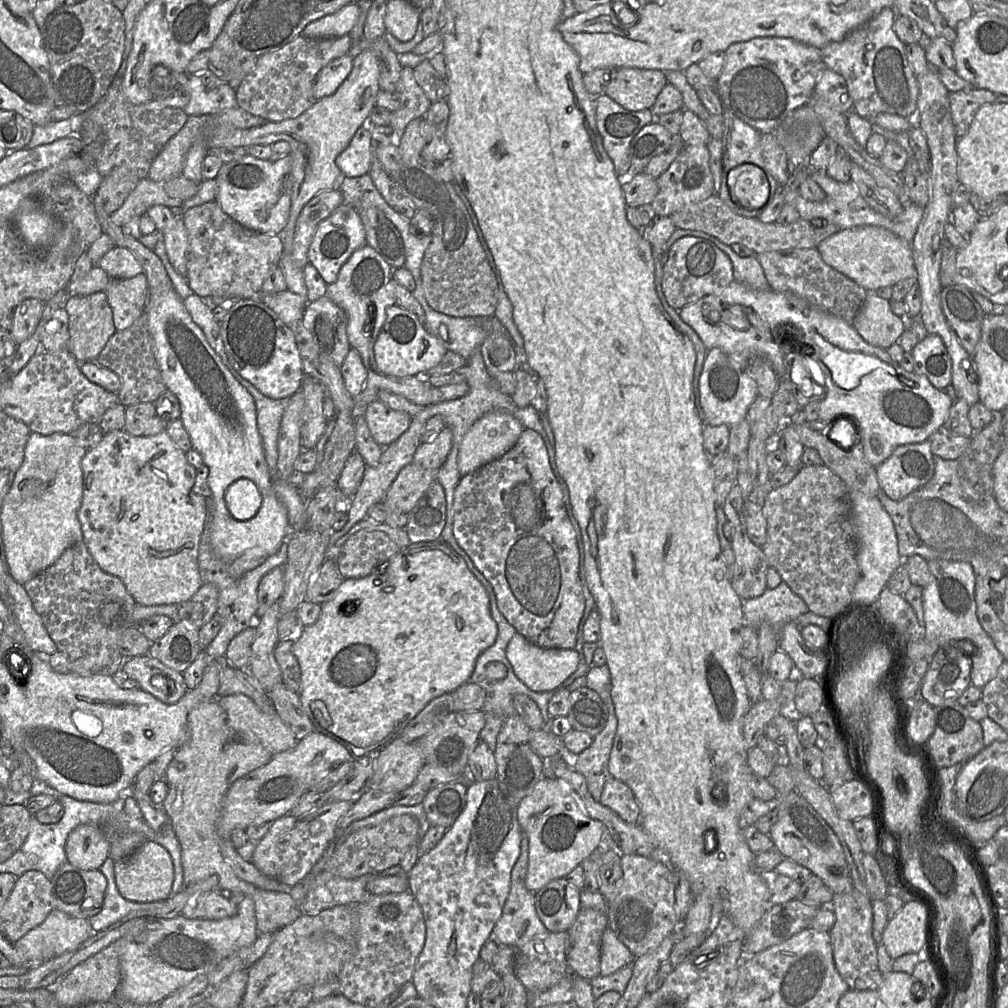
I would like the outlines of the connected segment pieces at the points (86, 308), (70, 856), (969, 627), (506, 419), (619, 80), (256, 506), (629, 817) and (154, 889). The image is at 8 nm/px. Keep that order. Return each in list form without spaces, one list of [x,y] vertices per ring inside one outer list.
[[[100,291],[89,295],[68,296],[63,308],[66,310],[69,318],[67,349],[79,363],[95,361],[109,338],[117,331],[106,292]]]
[[[82,824],[69,834],[65,853],[67,861],[82,870],[97,870],[109,857],[111,843],[93,825]]]
[[[929,560],[928,566],[931,580],[923,588],[924,639],[936,643],[939,647],[957,640],[968,639],[976,649],[976,652],[971,650],[967,652],[972,659],[971,684],[982,689],[995,678],[1005,659],[978,620],[974,569],[967,562],[949,560]]]
[[[490,412],[475,421],[459,447],[457,466],[461,477],[503,456],[524,429],[518,419],[503,412]]]
[[[613,67],[605,94],[629,111],[651,109],[667,84],[663,71]]]
[[[242,478],[228,487],[225,501],[233,518],[247,521],[259,511],[262,504],[262,496],[254,482]]]
[[[610,777],[603,788],[600,803],[630,824],[640,823],[640,807],[632,790],[622,781]]]
[[[146,841],[129,857],[115,862],[114,875],[118,891],[123,898],[143,903],[164,901],[171,895],[174,866],[167,849],[156,842]]]

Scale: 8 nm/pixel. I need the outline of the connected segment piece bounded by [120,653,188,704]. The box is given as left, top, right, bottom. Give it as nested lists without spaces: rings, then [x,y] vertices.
[[[149,653],[125,659],[120,675],[136,680],[140,689],[166,704],[176,703],[188,691],[182,673],[165,666]]]

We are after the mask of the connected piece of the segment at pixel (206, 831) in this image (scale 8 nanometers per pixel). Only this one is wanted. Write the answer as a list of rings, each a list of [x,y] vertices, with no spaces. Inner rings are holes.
[[[214,699],[195,707],[187,719],[187,739],[177,748],[177,752],[168,765],[164,781],[168,786],[167,796],[162,804],[170,818],[172,829],[181,846],[181,864],[183,869],[183,886],[187,887],[211,875],[219,878],[219,892],[242,892],[250,896],[255,903],[256,927],[259,934],[275,933],[280,928],[292,923],[300,916],[300,904],[297,904],[286,891],[268,891],[256,887],[238,878],[225,861],[220,848],[218,821],[223,802],[231,784],[251,771],[258,769],[272,759],[273,754],[258,740],[255,734],[238,734],[227,722],[227,715]]]

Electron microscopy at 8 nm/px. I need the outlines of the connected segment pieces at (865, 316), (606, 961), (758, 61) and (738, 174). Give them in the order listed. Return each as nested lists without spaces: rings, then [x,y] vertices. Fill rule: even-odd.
[[[867,291],[852,325],[867,343],[883,349],[897,343],[905,331],[902,317],[891,310],[890,300],[880,298],[875,291]]]
[[[606,928],[602,935],[600,975],[608,976],[625,966],[632,966],[634,960],[635,957],[629,949],[610,928]]]
[[[757,37],[731,44],[725,50],[722,71],[716,80],[716,91],[723,109],[731,111],[760,133],[773,133],[789,113],[809,103],[818,78],[825,68],[821,49],[783,37]]]
[[[744,163],[735,167],[728,175],[728,186],[733,201],[742,209],[763,209],[768,203],[770,184],[759,166]]]

